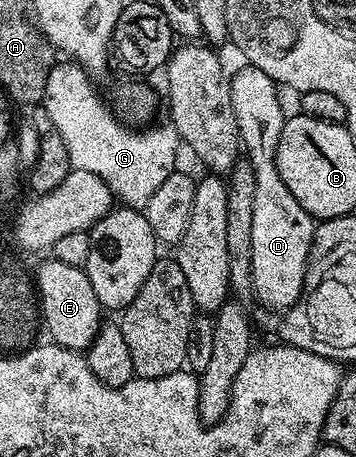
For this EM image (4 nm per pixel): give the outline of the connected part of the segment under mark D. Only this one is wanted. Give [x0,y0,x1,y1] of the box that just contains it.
[230,67,317,311]

